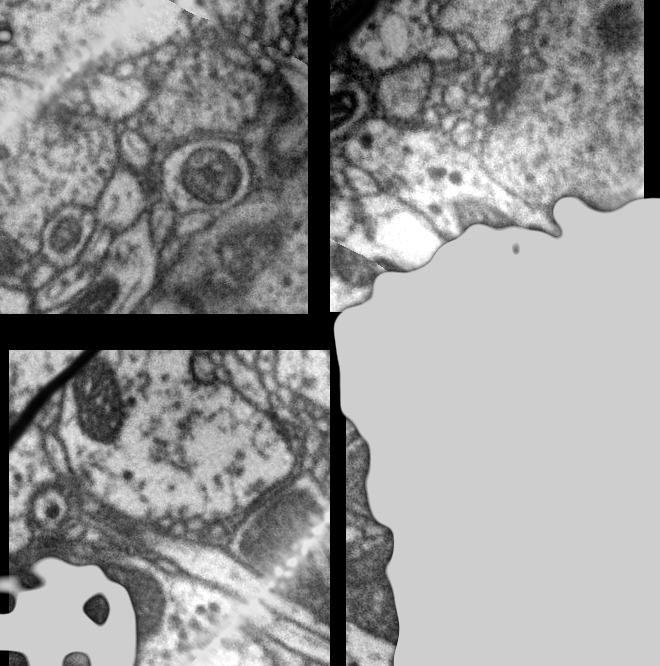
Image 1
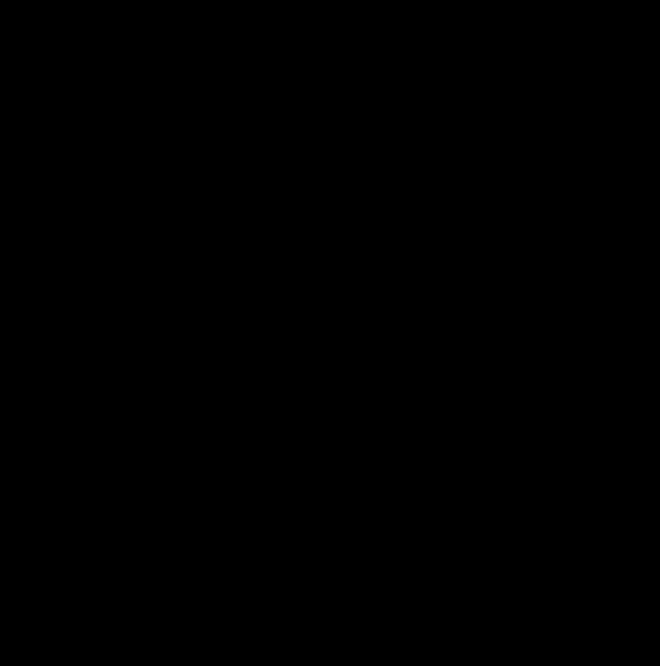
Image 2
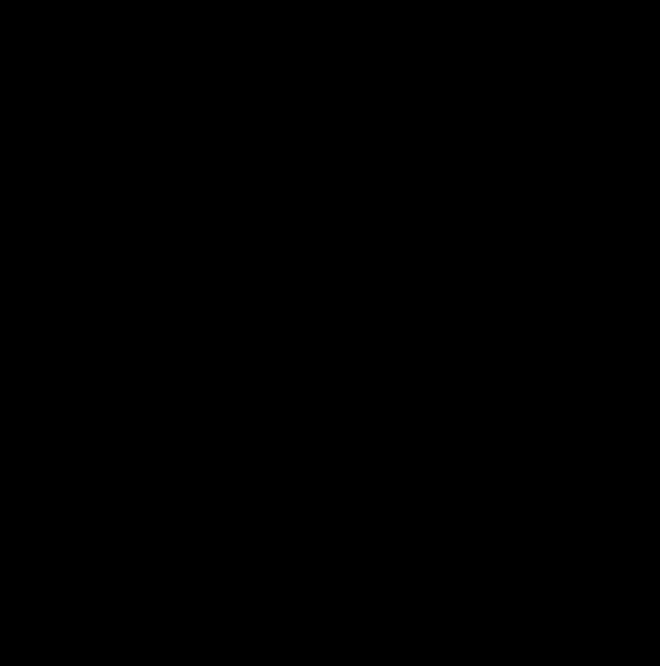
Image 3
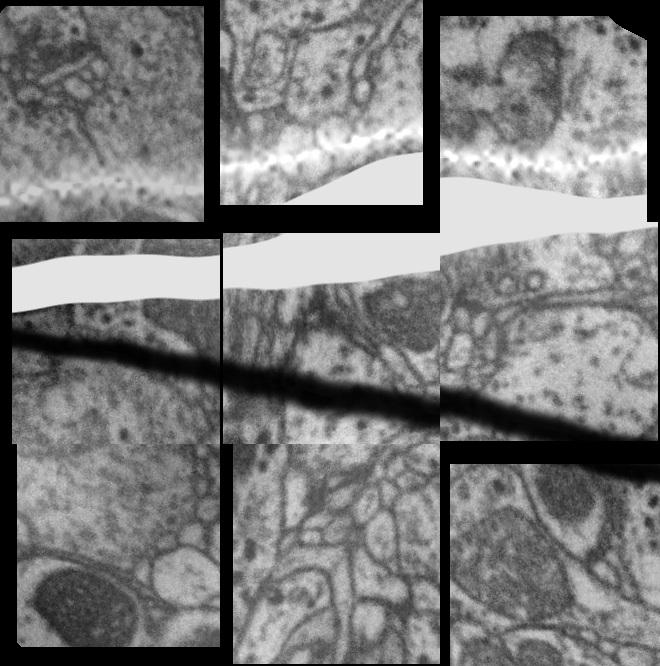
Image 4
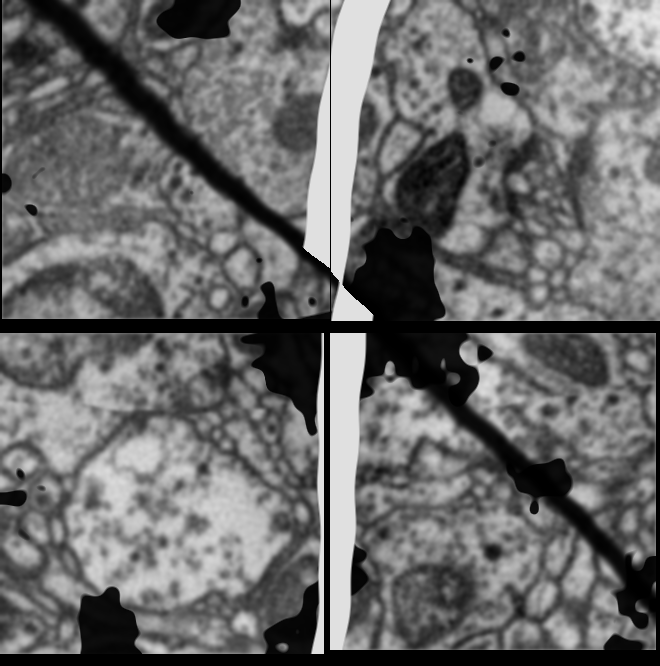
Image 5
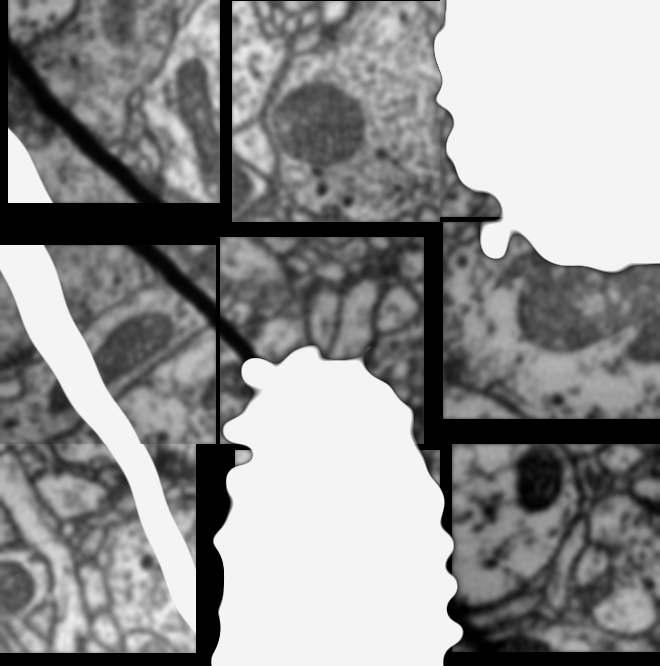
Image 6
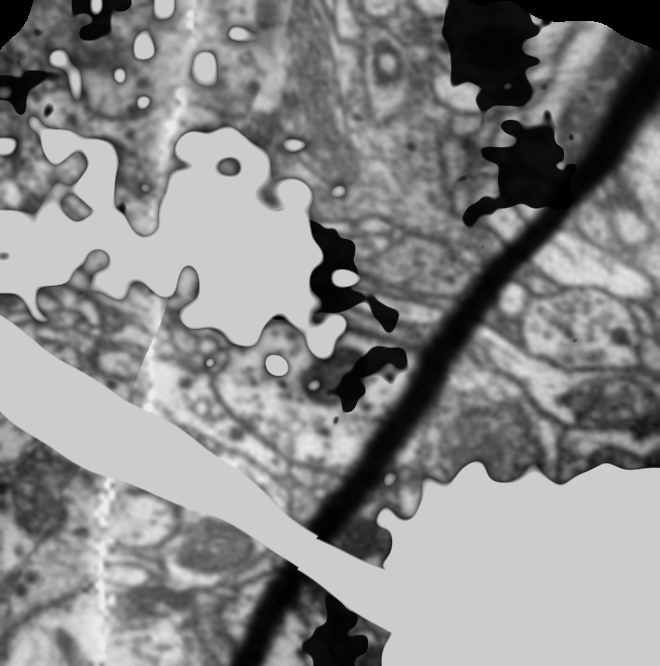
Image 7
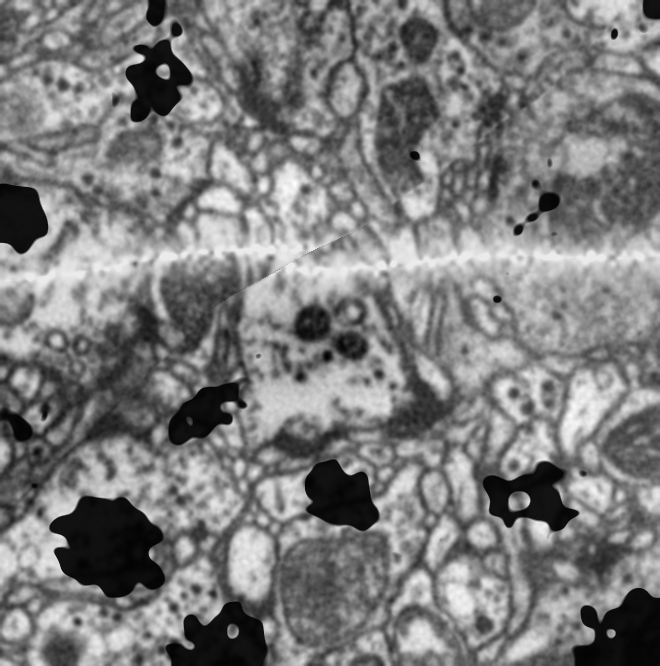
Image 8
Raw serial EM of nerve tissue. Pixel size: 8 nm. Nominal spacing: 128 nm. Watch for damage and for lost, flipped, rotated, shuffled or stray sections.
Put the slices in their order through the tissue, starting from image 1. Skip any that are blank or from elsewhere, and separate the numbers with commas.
1, 6, 5, 4, 8, 7

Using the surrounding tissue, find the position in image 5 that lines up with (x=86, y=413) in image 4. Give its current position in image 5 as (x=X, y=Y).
(x=655, y=218)

